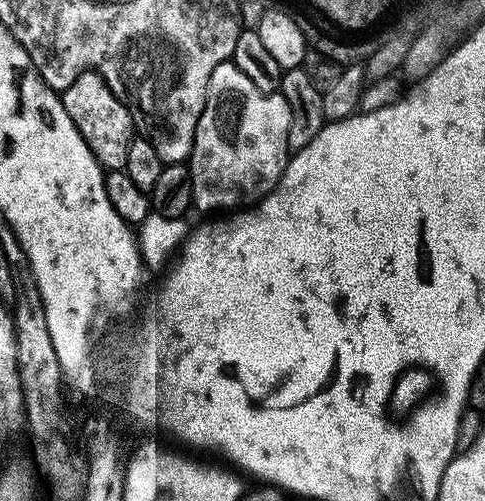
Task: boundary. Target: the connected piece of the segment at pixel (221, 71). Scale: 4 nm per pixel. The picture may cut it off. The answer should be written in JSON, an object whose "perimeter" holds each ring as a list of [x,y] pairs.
{"perimeter":[[[233,61],[219,64],[211,74],[211,84],[199,124],[193,150],[187,159],[191,172],[193,188],[193,206],[201,210],[217,210],[220,206],[233,206],[236,202],[245,202],[248,198],[260,200],[277,187],[277,181],[283,176],[291,151],[287,140],[287,128],[291,128],[291,108],[279,92],[270,92],[255,88]]]}

